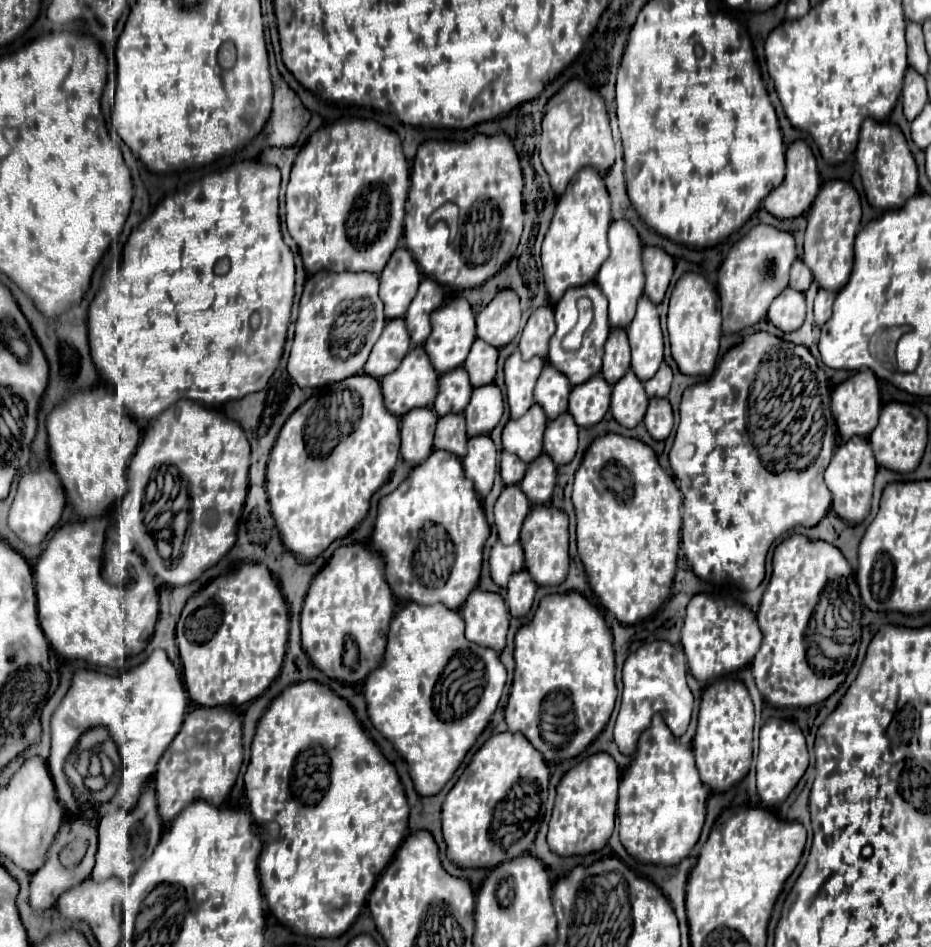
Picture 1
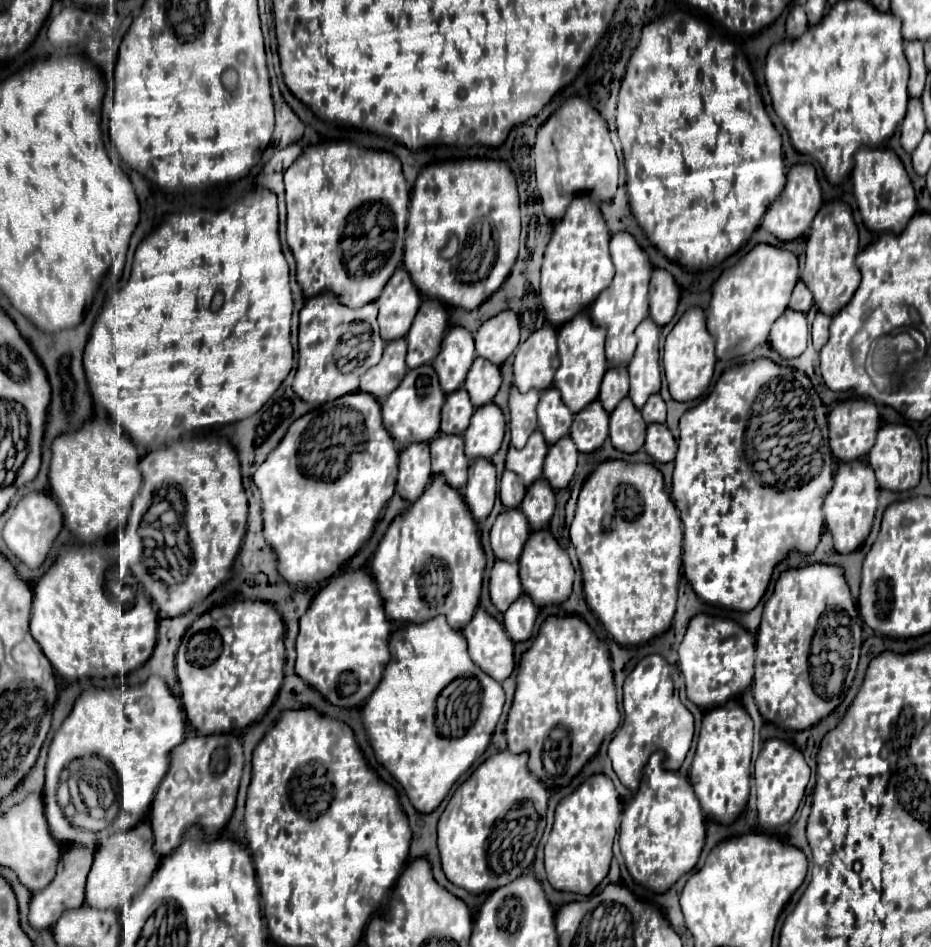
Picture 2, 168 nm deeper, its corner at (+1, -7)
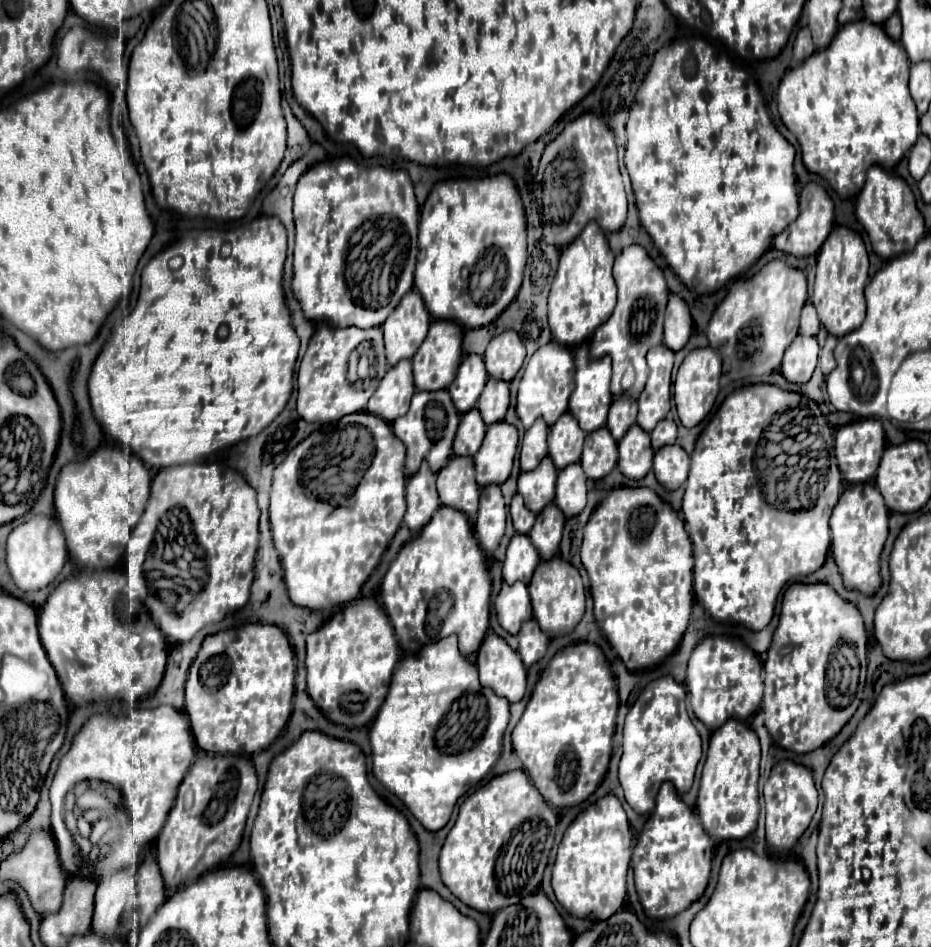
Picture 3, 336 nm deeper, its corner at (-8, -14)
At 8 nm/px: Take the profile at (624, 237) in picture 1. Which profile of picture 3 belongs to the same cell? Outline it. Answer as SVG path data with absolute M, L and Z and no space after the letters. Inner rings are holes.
M639 244L627 246L621 254L615 258L613 266L613 276L619 288L619 302L609 316L607 322L603 322L595 334L591 336L589 342L589 352L591 356L603 356L609 354L613 358L613 380L611 380L611 394L619 396L623 392L631 396L639 396L641 388L645 386L649 366L645 362L645 354L653 344L663 342L663 314L665 314L665 304L667 304L667 284L665 276L659 270L659 266L647 256L647 252ZM627 368L635 370L635 380L629 390L623 390L621 380Z

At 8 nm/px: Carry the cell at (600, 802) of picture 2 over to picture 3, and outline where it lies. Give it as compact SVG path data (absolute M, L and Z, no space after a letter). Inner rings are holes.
M605 794L595 804L585 808L569 824L559 844L553 866L553 890L559 904L583 918L593 914L597 920L607 920L623 906L625 876L633 852L633 832L627 814L615 794Z

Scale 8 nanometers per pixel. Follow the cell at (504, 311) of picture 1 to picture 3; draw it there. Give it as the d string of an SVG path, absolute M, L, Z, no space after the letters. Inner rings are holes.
M505 330L489 342L483 358L491 378L509 382L523 366L525 344L515 330Z

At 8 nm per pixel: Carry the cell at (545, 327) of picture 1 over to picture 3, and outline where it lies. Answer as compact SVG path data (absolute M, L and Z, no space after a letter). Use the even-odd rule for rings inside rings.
M551 340L549 344L541 346L527 362L517 396L517 414L525 428L533 424L537 418L545 418L551 426L561 414L567 412L567 402L573 392L573 352L563 344Z

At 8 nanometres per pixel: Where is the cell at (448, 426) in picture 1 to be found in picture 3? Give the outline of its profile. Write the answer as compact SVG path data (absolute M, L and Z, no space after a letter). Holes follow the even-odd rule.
M453 456L437 472L437 492L441 504L467 514L473 522L479 504L479 484L475 480L475 464L471 456Z

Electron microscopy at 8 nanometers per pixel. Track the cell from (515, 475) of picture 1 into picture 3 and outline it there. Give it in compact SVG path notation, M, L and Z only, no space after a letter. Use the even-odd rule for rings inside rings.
M515 494L513 496L513 502L511 502L511 518L513 518L513 526L515 526L515 532L529 532L529 528L533 526L533 520L535 520L535 512L529 510L523 502L523 496L521 494Z

